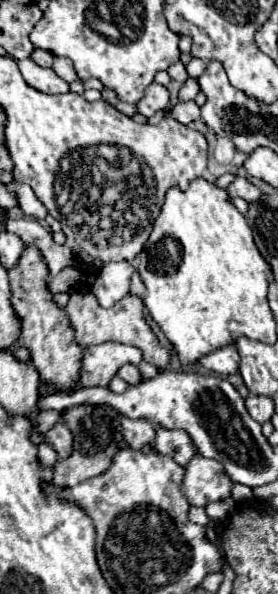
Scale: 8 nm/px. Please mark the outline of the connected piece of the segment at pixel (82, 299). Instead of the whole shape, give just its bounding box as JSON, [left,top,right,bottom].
[64,288,170,370]

